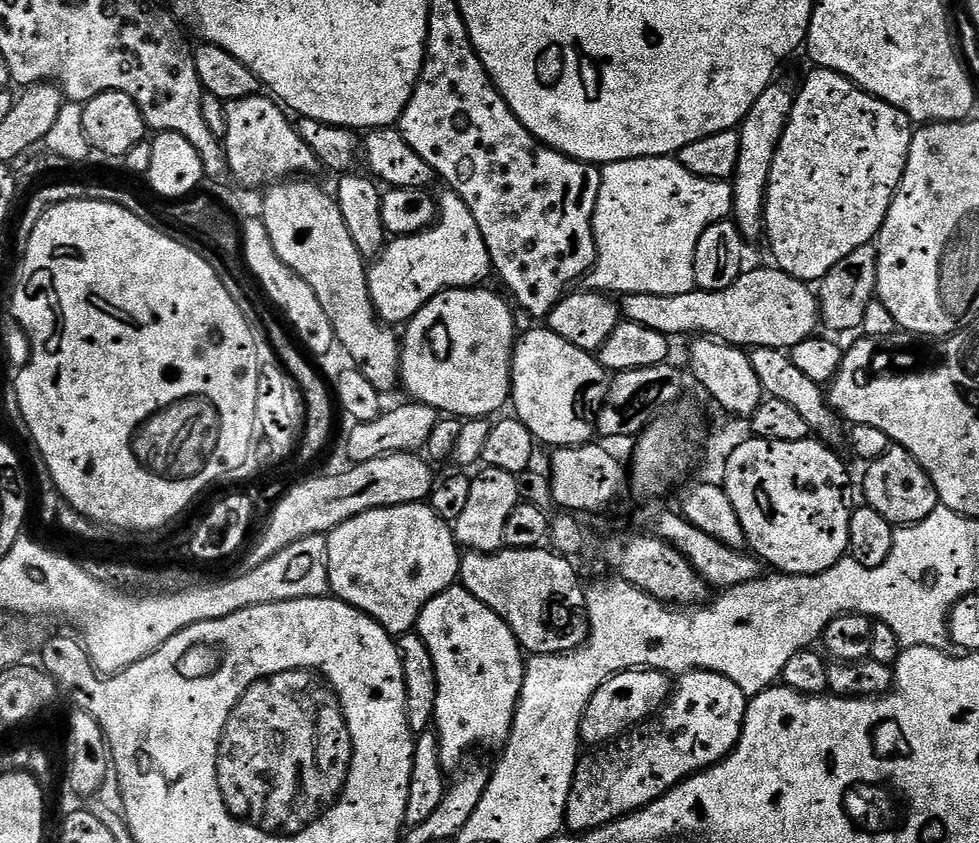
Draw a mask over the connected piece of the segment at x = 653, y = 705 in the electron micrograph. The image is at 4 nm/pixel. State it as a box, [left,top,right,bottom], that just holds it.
[580,668,674,746]

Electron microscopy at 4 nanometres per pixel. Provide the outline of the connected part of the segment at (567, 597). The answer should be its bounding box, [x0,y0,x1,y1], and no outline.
[459,547,589,656]

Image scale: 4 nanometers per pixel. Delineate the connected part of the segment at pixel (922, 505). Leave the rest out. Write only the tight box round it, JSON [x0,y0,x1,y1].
[864,446,940,526]

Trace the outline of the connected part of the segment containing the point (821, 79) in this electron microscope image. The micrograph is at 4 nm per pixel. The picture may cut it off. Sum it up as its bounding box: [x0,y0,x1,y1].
[764,67,914,282]

